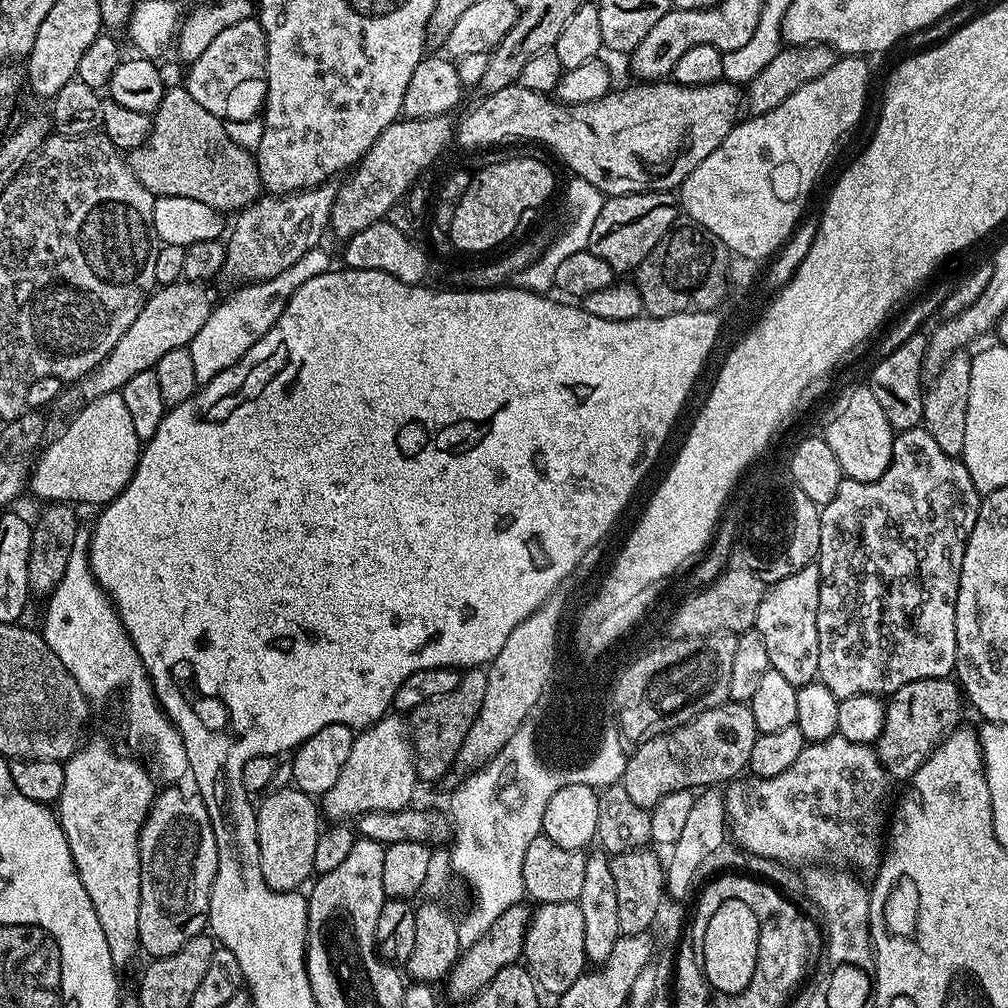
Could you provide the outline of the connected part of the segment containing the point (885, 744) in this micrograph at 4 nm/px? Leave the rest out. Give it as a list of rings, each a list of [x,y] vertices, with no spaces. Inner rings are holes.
[[[939,676],[910,682],[887,697],[882,734],[874,745],[876,757],[893,781],[907,782],[928,760],[945,735],[961,723],[962,689],[955,679]],[[960,720],[960,721],[959,721]]]

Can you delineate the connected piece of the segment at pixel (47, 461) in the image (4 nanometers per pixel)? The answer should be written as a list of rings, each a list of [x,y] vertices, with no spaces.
[[[111,392],[110,394],[102,394],[101,397],[87,401],[77,412],[79,412],[72,420],[72,422],[65,428],[64,432],[51,443],[49,441],[37,455],[36,464],[33,463],[30,475],[29,475],[29,489],[40,498],[46,500],[44,502],[55,503],[71,503],[71,504],[97,504],[97,506],[103,506],[108,504],[114,499],[121,491],[129,484],[130,478],[133,476],[133,471],[137,466],[139,455],[142,451],[142,442],[137,438],[137,434],[134,433],[133,422],[130,419],[130,412],[126,409],[126,402],[123,393]]]

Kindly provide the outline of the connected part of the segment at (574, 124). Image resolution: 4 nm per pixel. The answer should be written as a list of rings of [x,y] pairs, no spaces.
[[[725,79],[718,80],[714,84],[703,84],[702,86],[686,86],[675,82],[636,82],[633,85],[633,88],[624,88],[621,92],[619,90],[610,91],[594,102],[565,104],[543,92],[526,90],[517,82],[510,85],[506,90],[498,90],[485,95],[483,97],[484,101],[477,108],[472,109],[461,120],[458,120],[454,128],[454,140],[457,145],[460,143],[464,148],[488,148],[491,144],[504,144],[507,140],[537,140],[538,143],[545,144],[546,147],[553,148],[556,151],[557,158],[572,171],[571,175],[573,177],[590,182],[590,186],[594,186],[599,192],[603,192],[605,197],[629,196],[635,192],[672,192],[679,189],[680,185],[684,183],[684,179],[694,170],[694,166],[698,166],[698,162],[710,158],[710,154],[714,154],[714,150],[718,150],[718,146],[722,146],[726,134],[730,134],[730,130],[741,119],[741,89],[737,85],[729,84]]]

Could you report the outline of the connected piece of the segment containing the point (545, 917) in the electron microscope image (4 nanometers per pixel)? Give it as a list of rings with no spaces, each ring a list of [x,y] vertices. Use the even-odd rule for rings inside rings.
[[[576,902],[541,904],[535,910],[536,917],[531,917],[524,934],[522,960],[537,985],[558,998],[586,971],[586,921]]]

